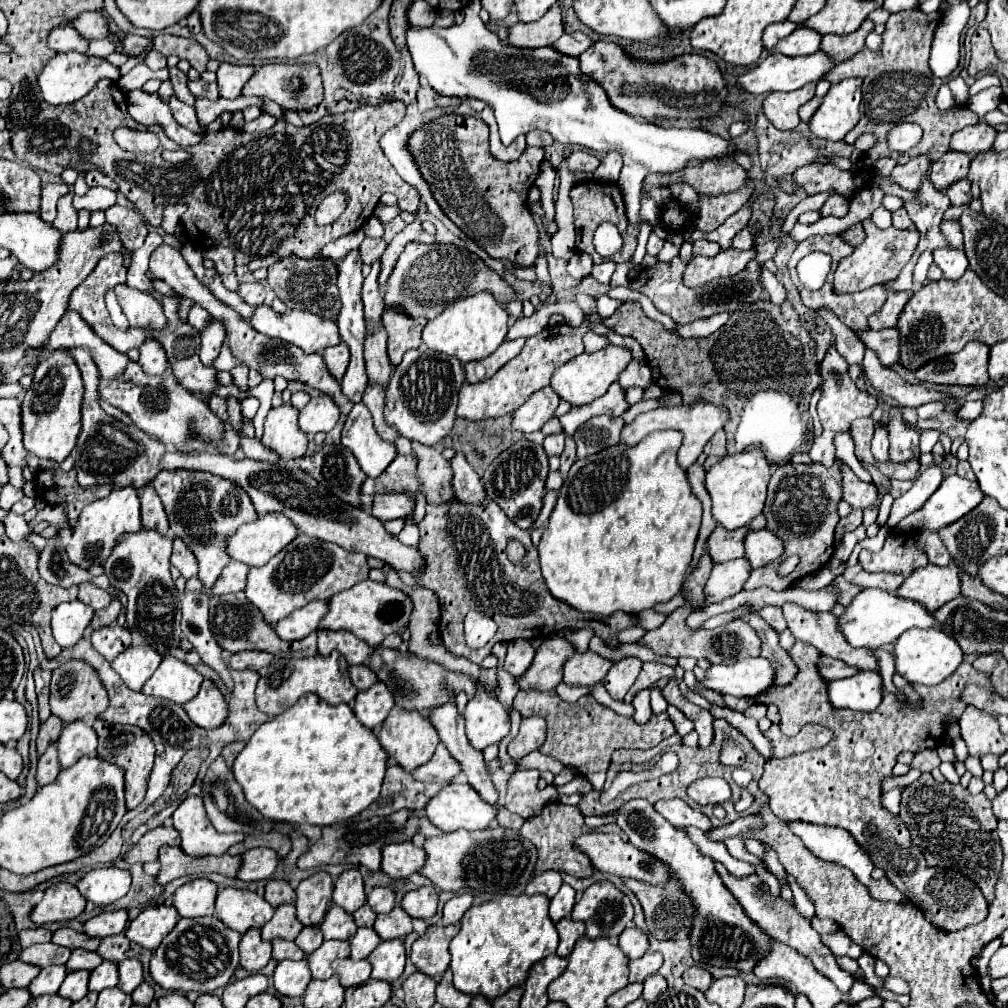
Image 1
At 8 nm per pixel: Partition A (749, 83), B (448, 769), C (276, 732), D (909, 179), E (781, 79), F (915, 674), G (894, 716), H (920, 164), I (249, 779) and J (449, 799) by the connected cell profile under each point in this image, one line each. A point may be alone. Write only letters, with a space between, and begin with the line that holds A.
A E
B
C I
D H
F
G
J

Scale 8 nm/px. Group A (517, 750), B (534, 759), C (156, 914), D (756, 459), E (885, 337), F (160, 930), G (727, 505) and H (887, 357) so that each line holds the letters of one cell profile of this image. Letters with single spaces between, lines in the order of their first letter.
A
B
C F
D G
E H

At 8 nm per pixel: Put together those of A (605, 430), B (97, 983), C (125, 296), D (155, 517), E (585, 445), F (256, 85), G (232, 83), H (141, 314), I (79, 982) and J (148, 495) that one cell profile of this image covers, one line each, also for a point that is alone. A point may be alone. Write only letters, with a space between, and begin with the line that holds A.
A E
B
C H
D J
F
G
I

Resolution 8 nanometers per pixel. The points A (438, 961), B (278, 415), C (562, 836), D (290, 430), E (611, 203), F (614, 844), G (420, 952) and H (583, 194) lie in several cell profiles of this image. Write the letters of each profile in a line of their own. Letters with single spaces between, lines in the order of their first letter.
A G
B D
C
E H
F

